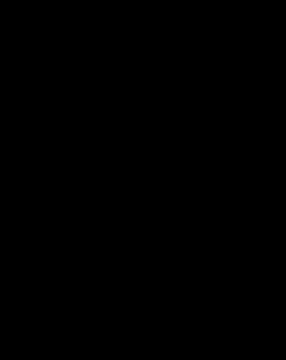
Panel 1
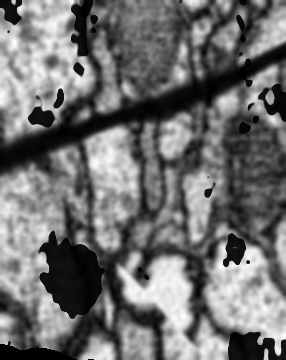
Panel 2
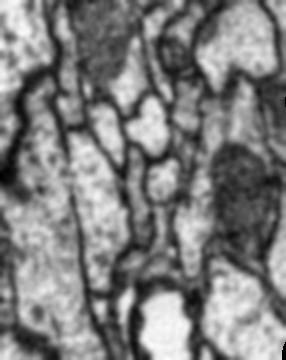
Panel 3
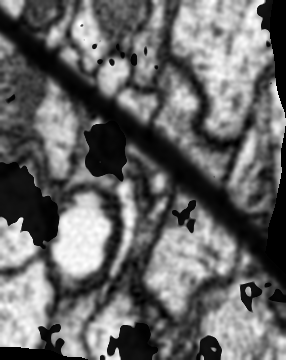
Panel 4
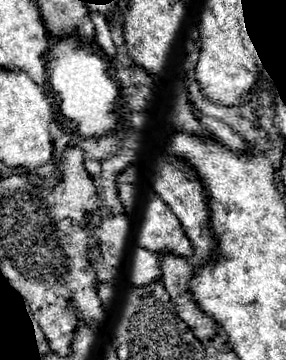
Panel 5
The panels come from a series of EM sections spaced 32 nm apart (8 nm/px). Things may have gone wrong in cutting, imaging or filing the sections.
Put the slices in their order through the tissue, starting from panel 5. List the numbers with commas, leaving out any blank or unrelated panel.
5, 2, 3, 4

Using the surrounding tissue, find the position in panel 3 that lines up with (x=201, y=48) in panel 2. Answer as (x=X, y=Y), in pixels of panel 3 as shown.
(x=157, y=43)

